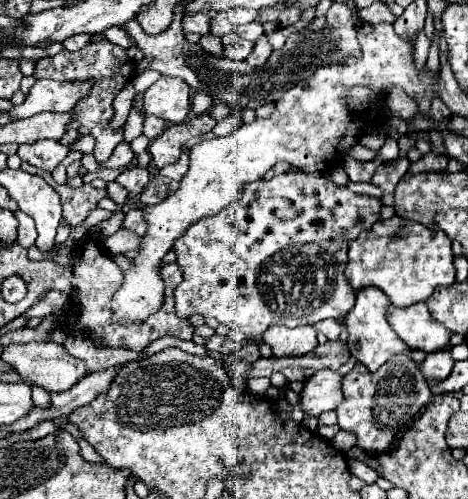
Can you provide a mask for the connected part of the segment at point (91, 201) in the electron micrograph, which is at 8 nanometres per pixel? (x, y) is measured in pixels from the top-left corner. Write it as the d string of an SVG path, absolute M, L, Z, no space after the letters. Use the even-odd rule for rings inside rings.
M26 168L26 172L30 174L38 174L42 176L50 186L54 186L54 190L60 194L62 198L62 219L64 219L72 228L82 224L82 220L88 218L90 210L94 210L98 206L98 202L102 198L106 198L106 188L94 188L92 184L82 184L80 188L74 186L58 186L52 180L52 174L40 170L40 168Z

